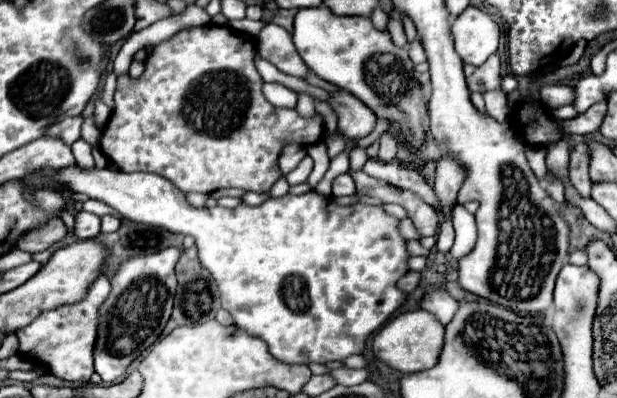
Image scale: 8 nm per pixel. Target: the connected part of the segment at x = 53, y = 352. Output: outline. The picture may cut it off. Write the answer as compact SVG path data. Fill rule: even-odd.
M100 274L88 288L88 294L84 300L72 304L72 306L58 306L56 310L46 310L36 320L32 320L28 326L16 330L18 336L18 350L24 352L30 360L44 366L48 374L68 380L68 382L90 382L90 376L94 374L92 366L92 346L96 342L96 320L98 320L98 308L110 294L110 282L106 274Z

